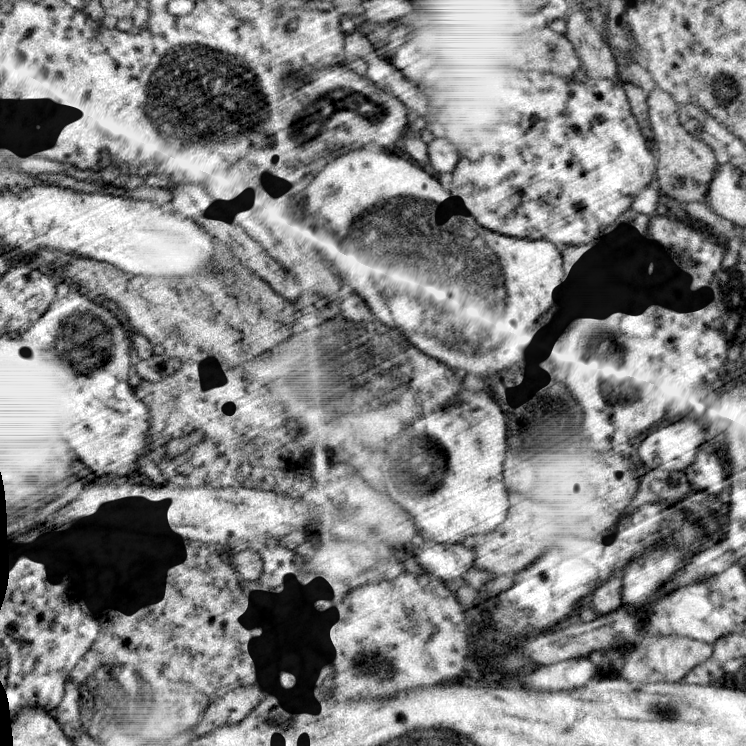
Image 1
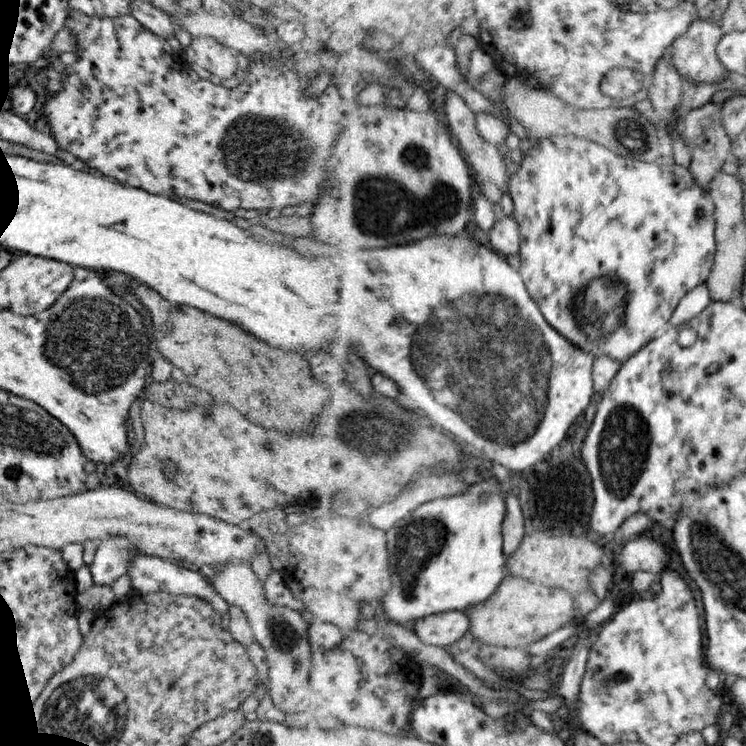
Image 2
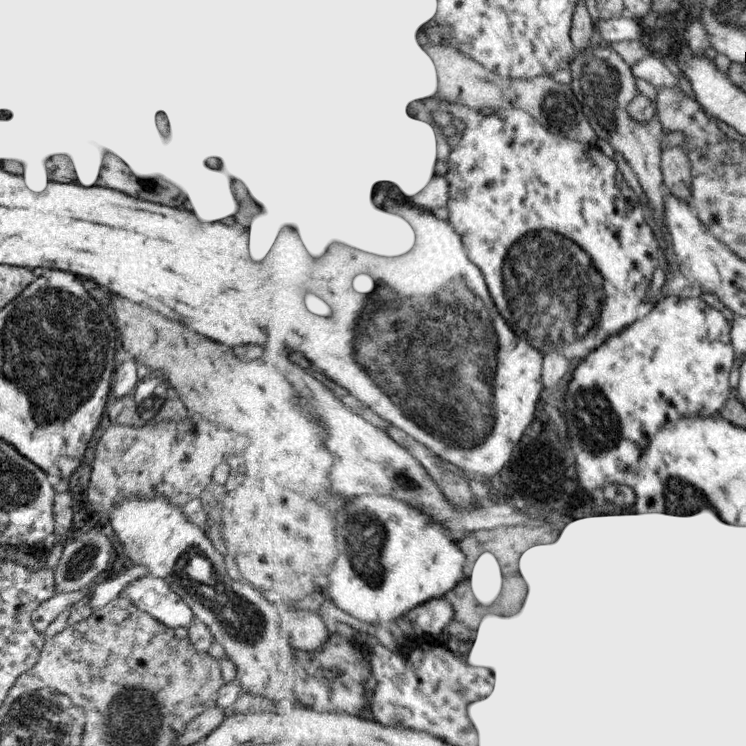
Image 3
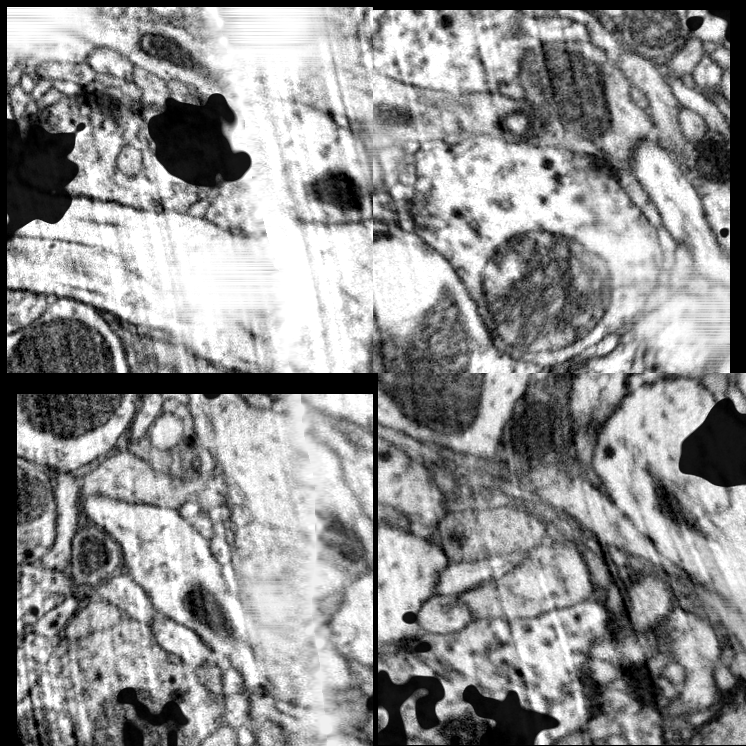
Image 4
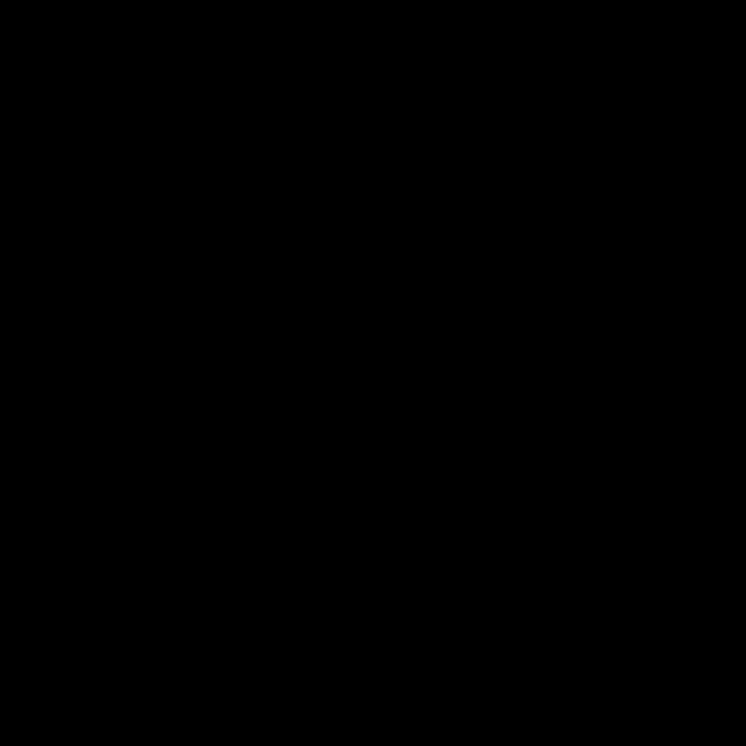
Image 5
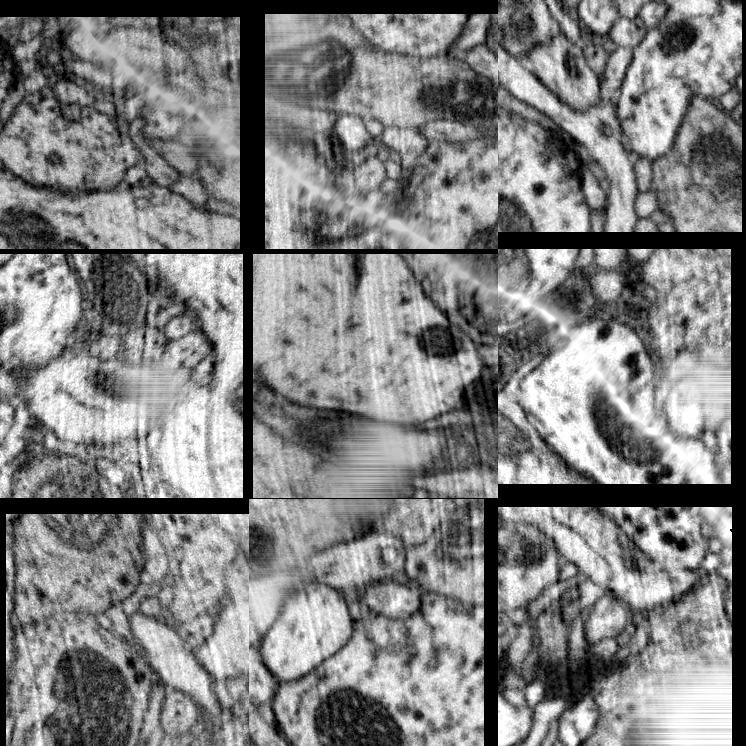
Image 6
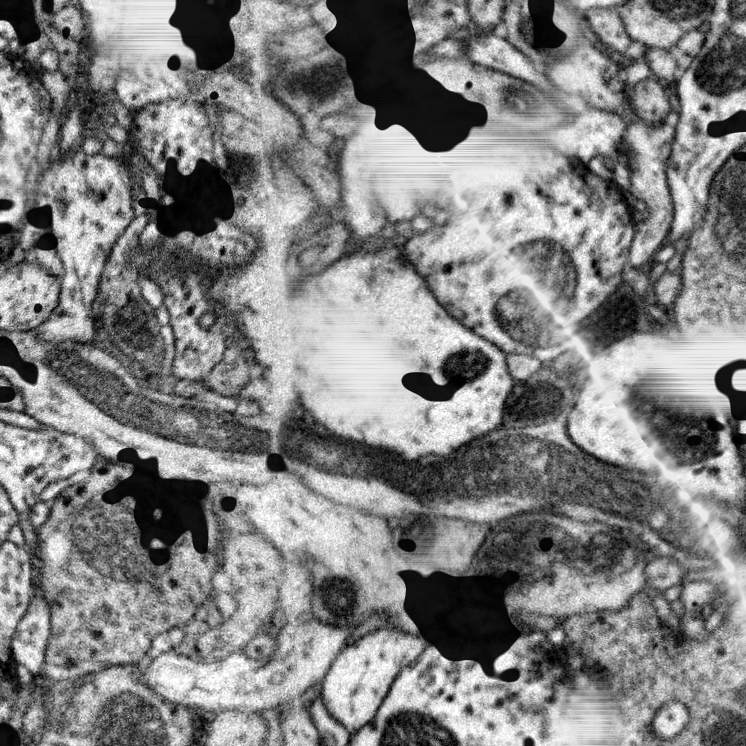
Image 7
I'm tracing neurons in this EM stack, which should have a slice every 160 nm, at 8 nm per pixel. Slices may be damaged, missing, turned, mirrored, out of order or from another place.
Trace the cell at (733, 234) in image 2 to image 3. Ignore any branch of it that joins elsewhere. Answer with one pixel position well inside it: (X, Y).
(603, 82)

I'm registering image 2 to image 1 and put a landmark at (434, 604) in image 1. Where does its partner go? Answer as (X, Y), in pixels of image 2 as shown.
(407, 661)

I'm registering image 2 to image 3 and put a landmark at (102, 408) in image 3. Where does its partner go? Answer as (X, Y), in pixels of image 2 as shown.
(141, 396)

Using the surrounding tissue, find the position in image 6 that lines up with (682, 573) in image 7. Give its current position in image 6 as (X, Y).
(607, 579)

